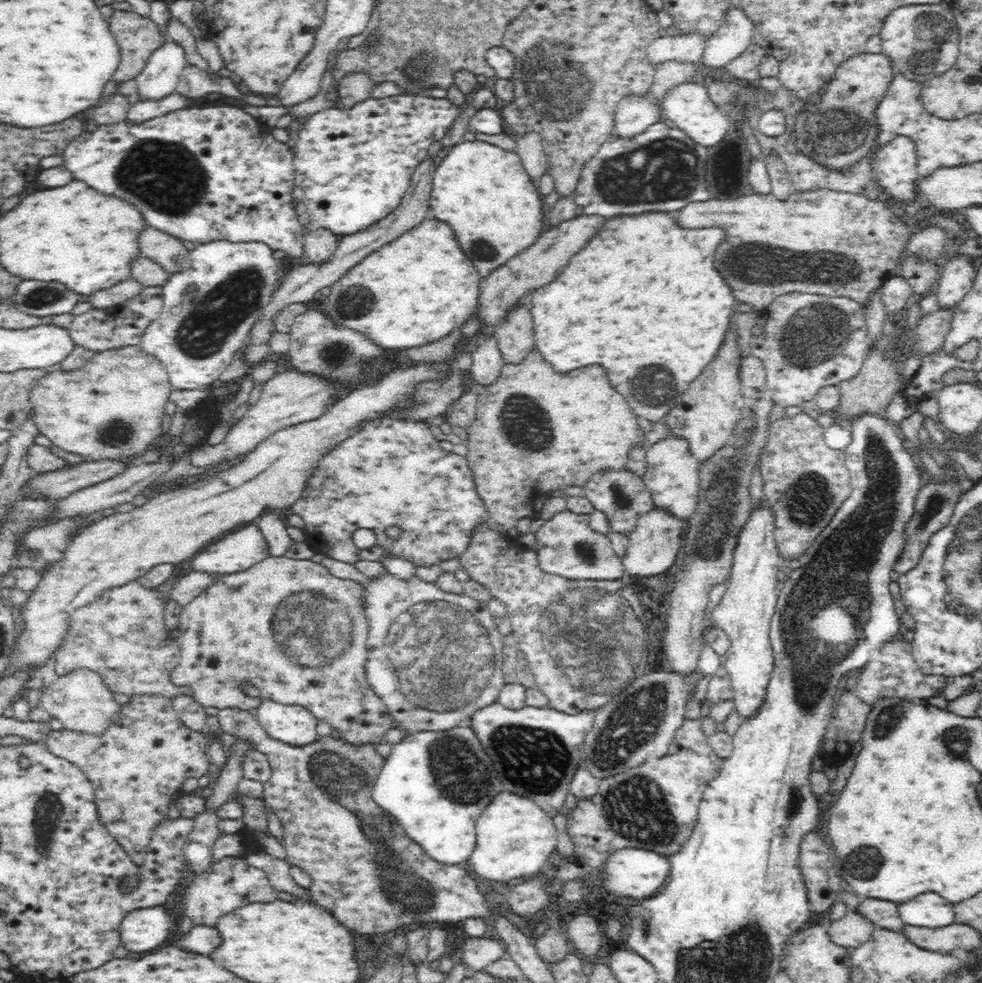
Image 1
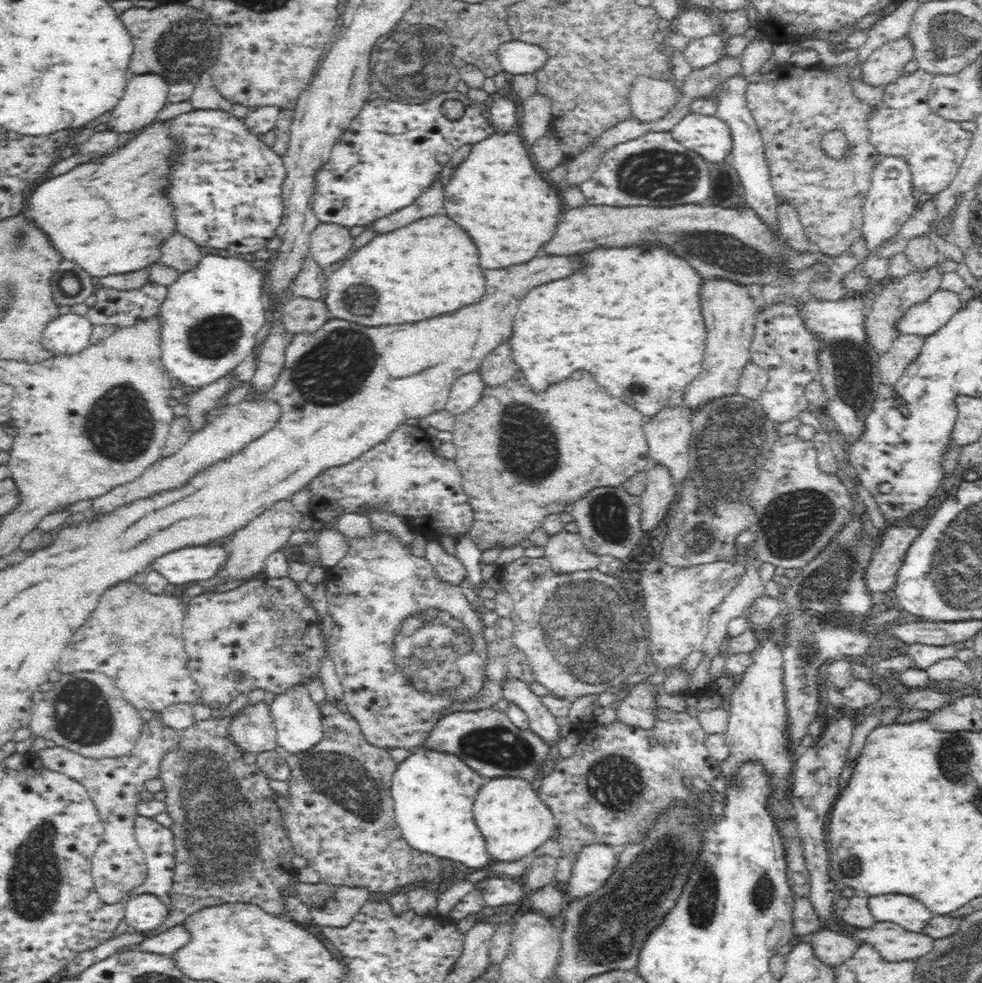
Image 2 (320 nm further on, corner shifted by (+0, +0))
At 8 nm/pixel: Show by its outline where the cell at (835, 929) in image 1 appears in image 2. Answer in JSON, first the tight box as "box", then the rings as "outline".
{"box":[810,928,859,967],"outline":[[[821,928],[810,936],[816,958],[826,966],[838,967],[844,961],[852,958],[858,950],[859,941],[840,931]]]}

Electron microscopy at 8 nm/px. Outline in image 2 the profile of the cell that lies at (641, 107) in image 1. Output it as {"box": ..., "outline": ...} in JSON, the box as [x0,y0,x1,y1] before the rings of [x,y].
{"box":[629,77,678,122],"outline":[[[636,77],[629,95],[629,117],[639,122],[664,118],[677,102],[678,86],[673,80]]]}

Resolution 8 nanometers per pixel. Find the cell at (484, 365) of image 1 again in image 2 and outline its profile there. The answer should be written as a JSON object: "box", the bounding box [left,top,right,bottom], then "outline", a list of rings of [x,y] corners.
{"box":[445,371,486,415],"outline":[[[476,371],[457,378],[450,389],[445,409],[454,415],[459,415],[474,408],[485,388],[486,384]]]}

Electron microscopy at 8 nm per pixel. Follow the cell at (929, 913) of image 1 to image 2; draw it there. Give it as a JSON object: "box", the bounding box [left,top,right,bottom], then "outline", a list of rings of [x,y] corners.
{"box":[867,894,935,933],"outline":[[[881,894],[867,897],[872,916],[878,922],[893,922],[902,928],[920,933],[935,915],[923,902],[899,894]]]}

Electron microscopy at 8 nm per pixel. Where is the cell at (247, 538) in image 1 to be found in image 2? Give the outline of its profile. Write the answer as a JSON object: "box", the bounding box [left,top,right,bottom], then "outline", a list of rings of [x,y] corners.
{"box":[150,544,228,586],"outline":[[[206,544],[176,550],[154,560],[150,566],[152,570],[158,570],[158,574],[164,576],[170,584],[188,586],[212,579],[221,570],[227,558],[228,552],[224,547]]]}

